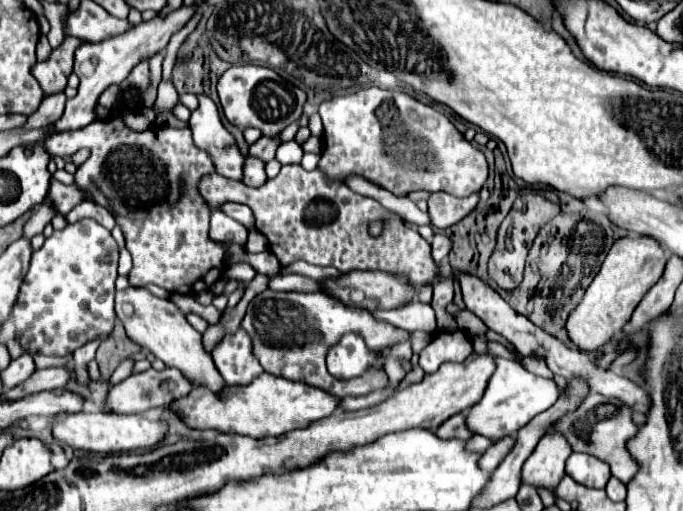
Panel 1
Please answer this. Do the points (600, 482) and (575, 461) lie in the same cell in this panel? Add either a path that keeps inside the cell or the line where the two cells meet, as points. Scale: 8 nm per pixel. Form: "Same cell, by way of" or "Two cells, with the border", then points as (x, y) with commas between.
Same cell, by way of (590, 471)

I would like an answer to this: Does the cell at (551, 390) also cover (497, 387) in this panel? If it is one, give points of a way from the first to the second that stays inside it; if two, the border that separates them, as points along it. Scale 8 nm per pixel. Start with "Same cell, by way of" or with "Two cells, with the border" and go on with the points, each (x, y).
Same cell, by way of (524, 384)

